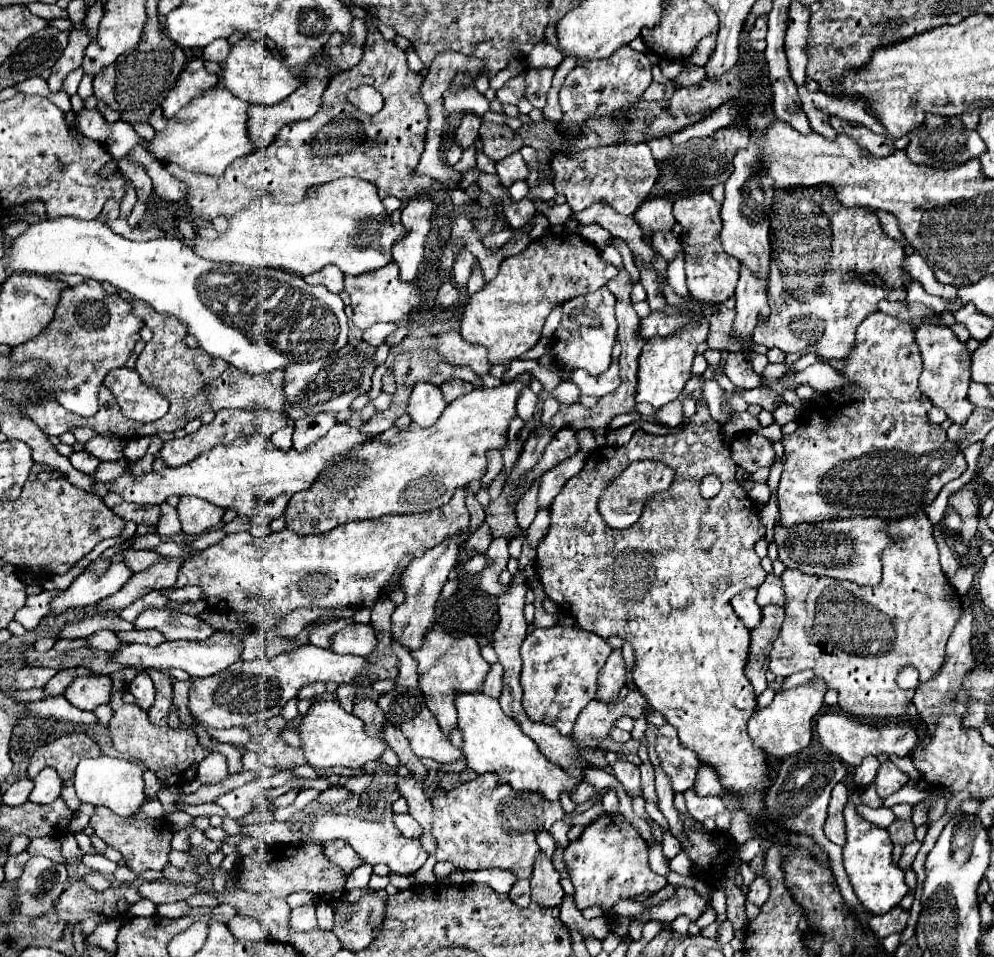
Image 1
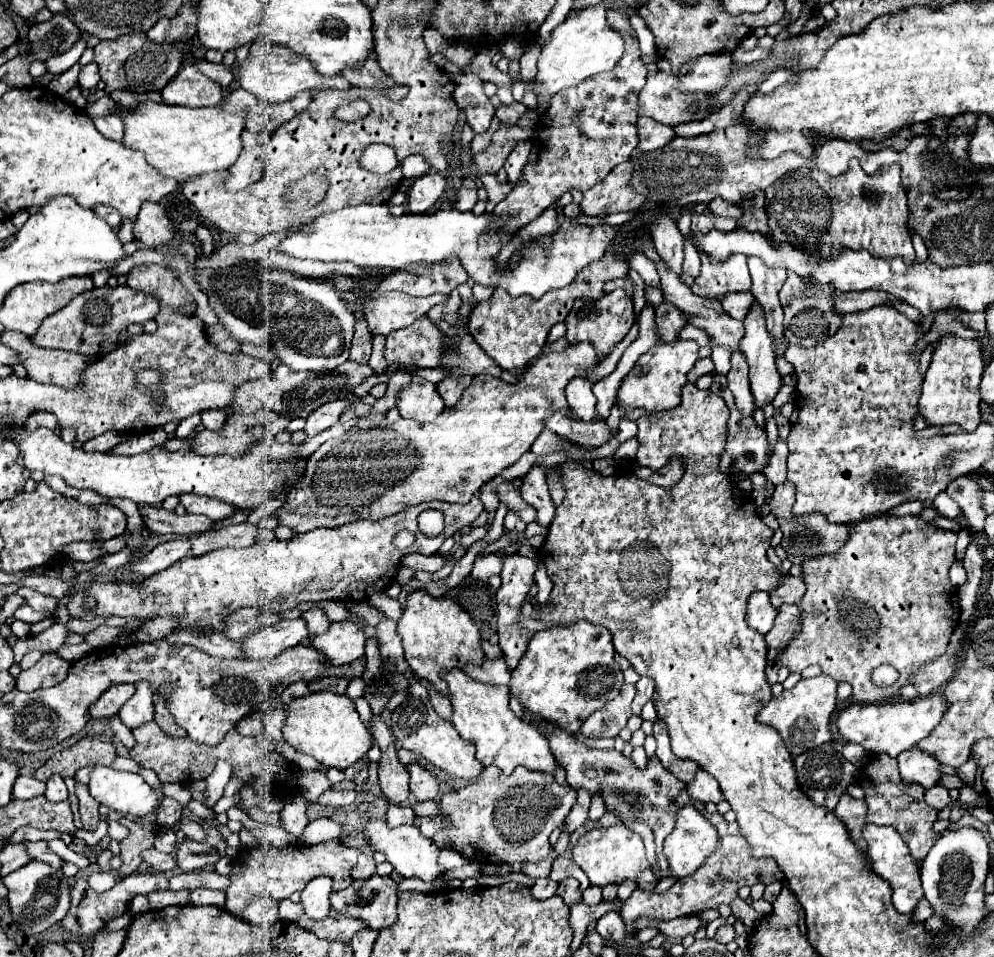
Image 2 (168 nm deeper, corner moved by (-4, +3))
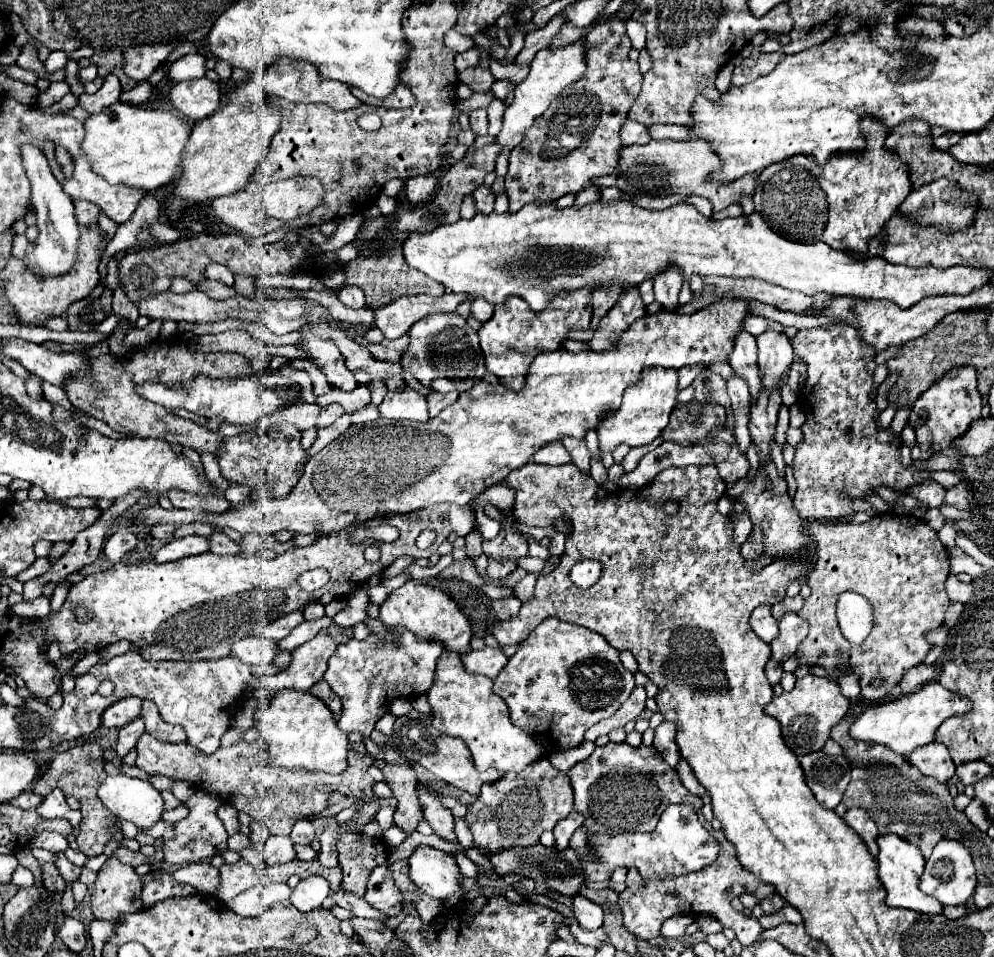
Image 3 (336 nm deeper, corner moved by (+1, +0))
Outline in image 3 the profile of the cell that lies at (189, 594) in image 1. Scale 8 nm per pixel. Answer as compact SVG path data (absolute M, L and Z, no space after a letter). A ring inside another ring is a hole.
M185 536L179 540L173 540L165 546L161 546L155 554L155 562L163 564L163 562L171 562L171 560L181 560L185 556L197 556L209 550L209 542L203 536Z

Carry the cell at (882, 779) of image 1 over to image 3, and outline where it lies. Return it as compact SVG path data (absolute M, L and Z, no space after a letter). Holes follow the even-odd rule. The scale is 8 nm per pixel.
M931 742L931 746L921 746L907 756L909 764L917 768L923 776L931 776L937 782L947 782L953 778L955 764L943 744Z

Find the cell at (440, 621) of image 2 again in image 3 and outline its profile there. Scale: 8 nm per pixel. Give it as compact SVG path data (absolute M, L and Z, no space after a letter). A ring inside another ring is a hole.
M413 580L405 582L399 590L393 590L391 596L381 604L379 620L389 628L405 628L411 630L419 640L433 640L443 642L445 650L455 650L457 654L471 652L469 640L471 640L471 626L465 614L459 610L459 606L439 588L415 584Z

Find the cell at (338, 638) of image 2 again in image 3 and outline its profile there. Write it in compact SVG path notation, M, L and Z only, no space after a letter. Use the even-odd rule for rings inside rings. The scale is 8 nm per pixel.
M321 630L313 640L293 650L293 660L285 670L281 670L275 676L263 676L253 680L251 684L253 696L263 698L285 688L309 690L315 682L323 678L327 670L327 660L335 650L337 650L335 638L327 630Z

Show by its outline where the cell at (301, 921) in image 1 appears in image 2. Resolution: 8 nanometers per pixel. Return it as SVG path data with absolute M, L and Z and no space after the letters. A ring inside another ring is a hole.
M316 877L312 879L306 889L302 891L302 905L308 917L324 919L330 913L330 891L332 891L332 877Z

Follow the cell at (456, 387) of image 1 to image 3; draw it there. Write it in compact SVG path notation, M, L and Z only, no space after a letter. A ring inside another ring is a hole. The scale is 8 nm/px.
M431 390L427 398L429 398L429 416L431 416L431 418L435 418L435 416L445 408L445 406L449 406L449 404L453 404L453 402L457 400L457 392L441 394L441 392Z

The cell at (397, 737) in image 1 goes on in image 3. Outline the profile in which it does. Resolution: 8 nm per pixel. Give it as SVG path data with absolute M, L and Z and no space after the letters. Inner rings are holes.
M417 784L419 790L419 802L423 808L423 818L433 826L435 834L447 842L455 842L455 834L453 834L453 814L443 808L441 800L437 794L431 794L433 790L429 790L425 784Z

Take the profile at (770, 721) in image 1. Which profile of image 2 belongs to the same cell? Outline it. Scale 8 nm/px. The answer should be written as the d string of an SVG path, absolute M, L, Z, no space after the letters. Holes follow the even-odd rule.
M818 675L812 679L800 679L794 689L782 691L782 695L772 697L772 701L758 713L758 721L772 725L784 739L790 753L796 757L808 749L814 749L832 739L830 717L836 711L836 687L838 683L828 675Z

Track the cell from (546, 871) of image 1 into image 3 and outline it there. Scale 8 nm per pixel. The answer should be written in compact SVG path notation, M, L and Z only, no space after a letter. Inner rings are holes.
M583 894L573 896L573 912L583 930L597 930L603 926L603 910L595 902L587 900Z

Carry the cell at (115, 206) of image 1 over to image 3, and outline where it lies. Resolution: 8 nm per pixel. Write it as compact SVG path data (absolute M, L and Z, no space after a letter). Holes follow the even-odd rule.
M75 202L75 216L79 220L79 224L89 226L89 224L97 224L99 222L99 214L101 208L91 204L91 202Z

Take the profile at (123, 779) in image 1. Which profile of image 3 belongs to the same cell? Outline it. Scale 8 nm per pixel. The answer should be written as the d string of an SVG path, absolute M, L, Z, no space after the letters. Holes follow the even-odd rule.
M125 774L107 776L97 788L97 798L119 818L131 820L137 828L151 828L163 814L163 798L149 782Z

